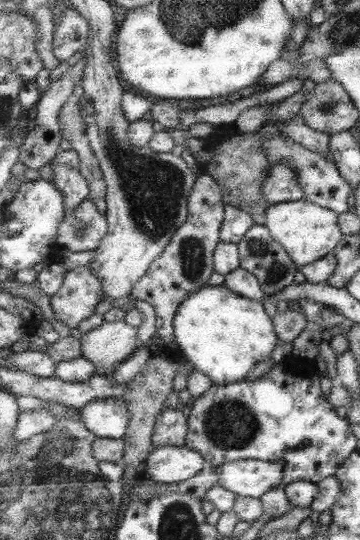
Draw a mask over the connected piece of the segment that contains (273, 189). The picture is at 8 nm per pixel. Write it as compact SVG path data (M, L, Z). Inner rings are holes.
M288 162L273 166L262 192L272 204L306 198L306 192L302 190L302 184L298 180L298 172Z

